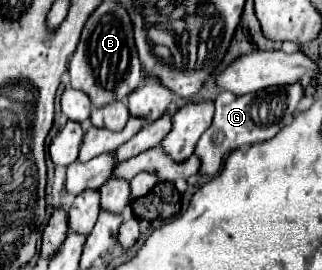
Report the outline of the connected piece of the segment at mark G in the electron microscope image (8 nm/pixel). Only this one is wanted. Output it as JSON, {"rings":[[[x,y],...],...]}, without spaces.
{"rings":[[[302,84],[258,90],[254,94],[244,94],[244,96],[220,92],[218,98],[214,100],[216,106],[214,120],[210,128],[200,136],[194,150],[194,154],[200,158],[200,172],[206,176],[214,176],[222,168],[224,158],[232,150],[274,138],[284,128],[284,120],[288,120],[288,116],[290,118],[294,116],[300,98],[302,98]]]}

